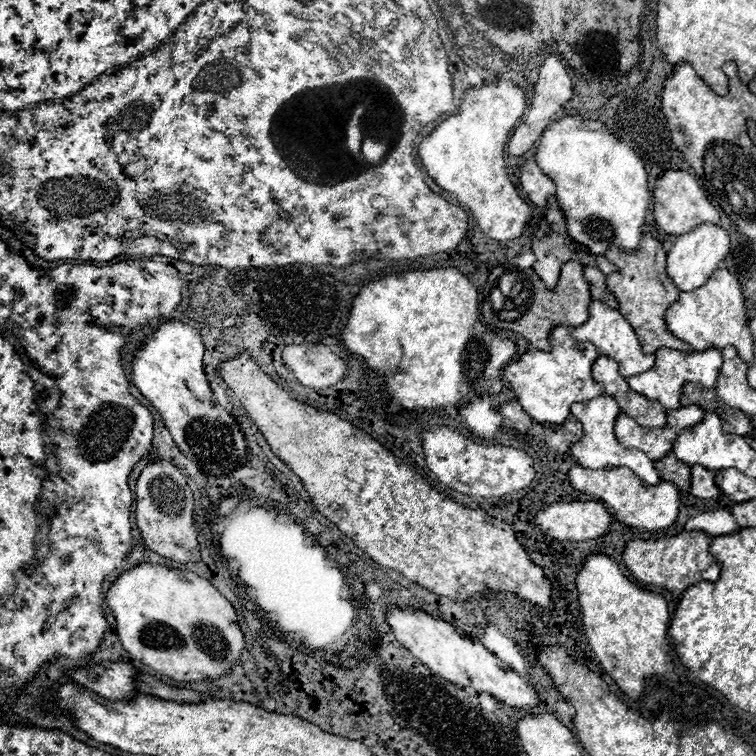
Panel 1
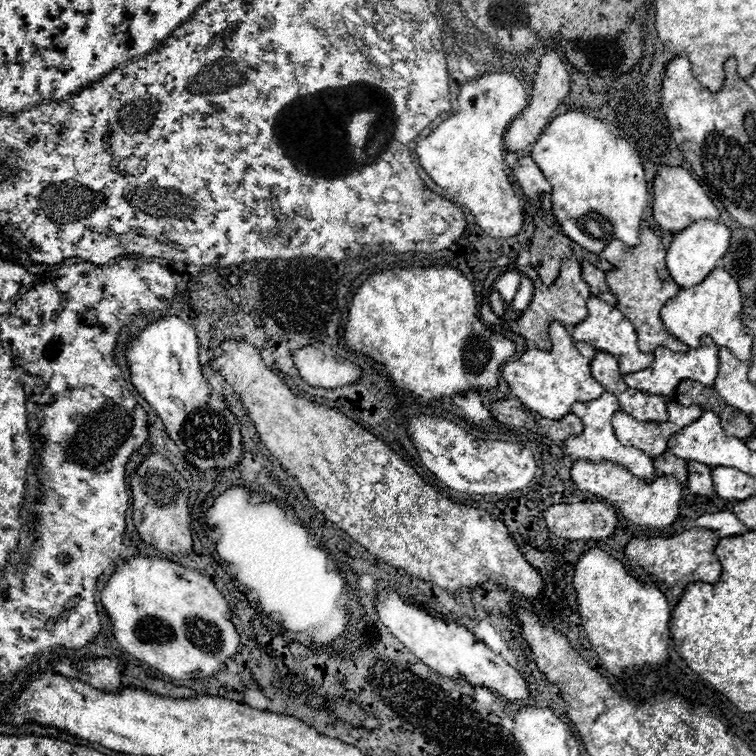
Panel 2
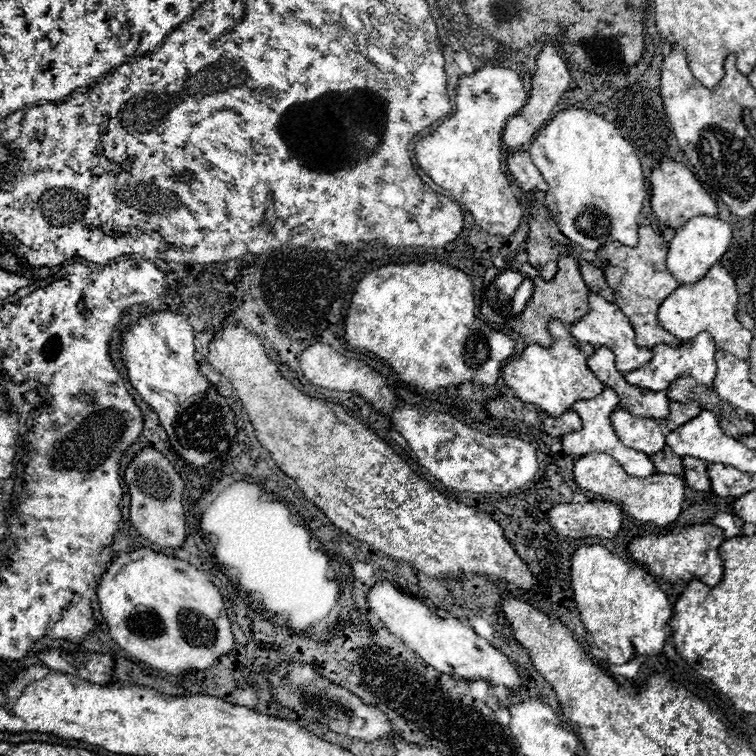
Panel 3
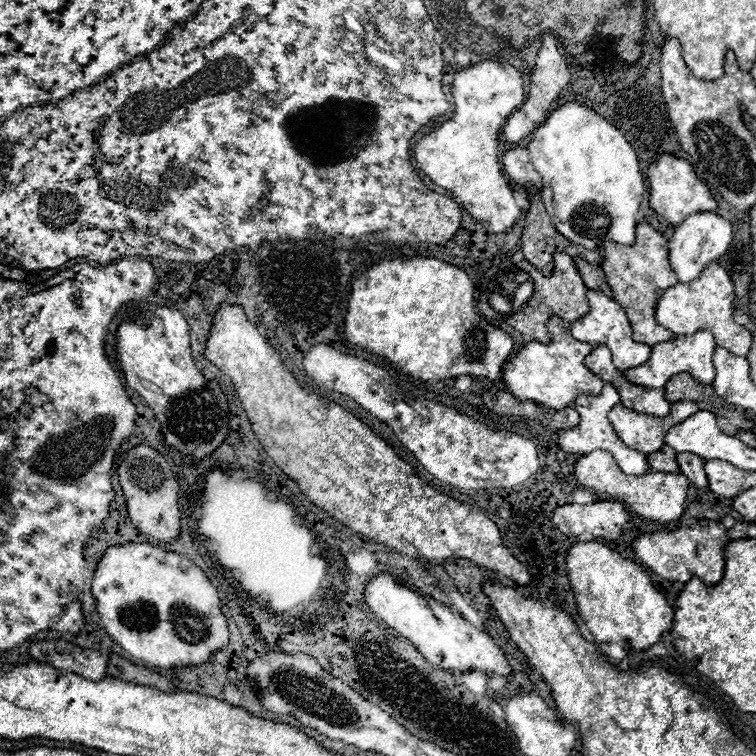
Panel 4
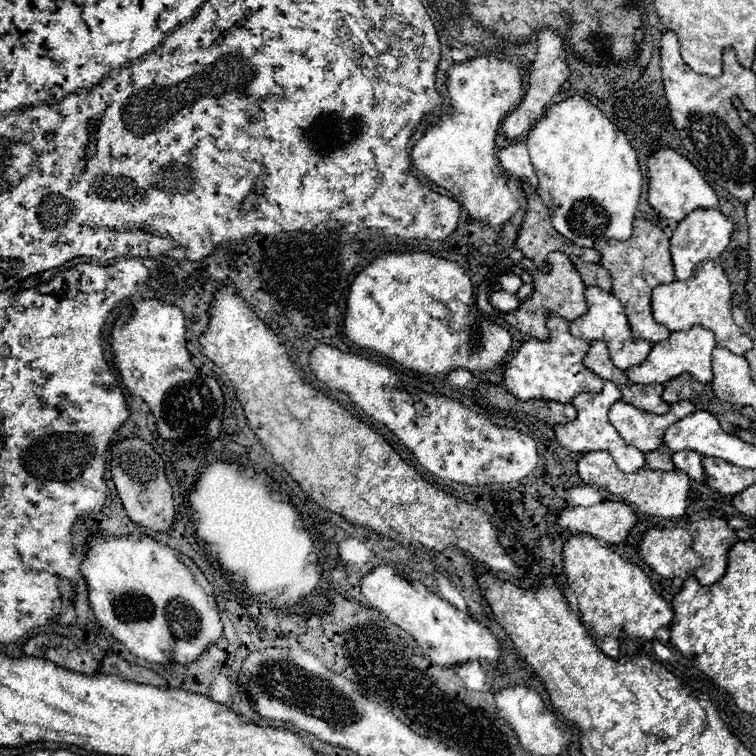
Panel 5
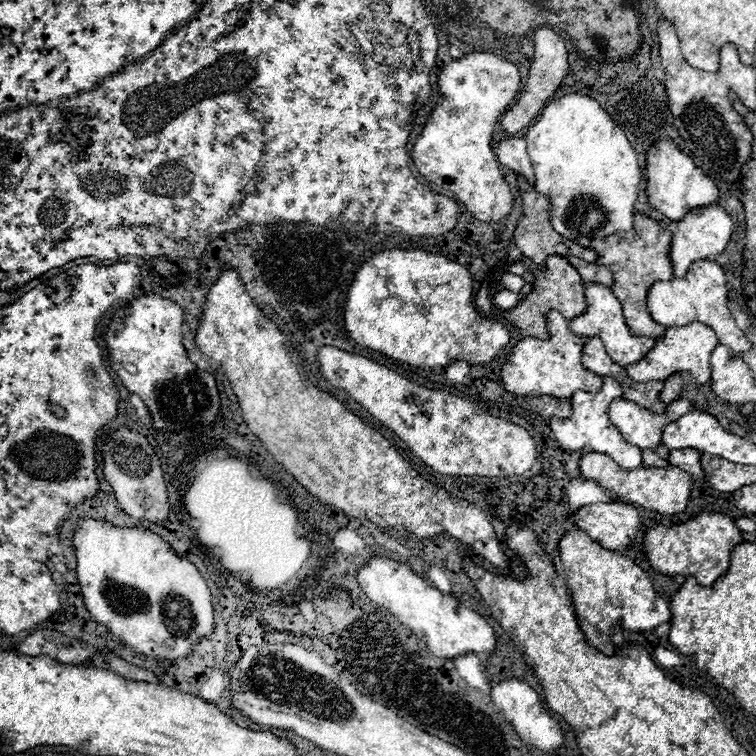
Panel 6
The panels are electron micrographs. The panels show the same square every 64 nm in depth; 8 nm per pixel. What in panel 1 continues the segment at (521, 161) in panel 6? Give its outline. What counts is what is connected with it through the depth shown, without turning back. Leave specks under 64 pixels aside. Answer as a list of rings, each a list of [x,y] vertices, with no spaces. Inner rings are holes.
[[[528,158],[522,168],[520,168],[520,186],[524,190],[524,194],[528,196],[528,200],[534,206],[544,208],[546,206],[546,198],[554,196],[554,184],[552,180],[548,180],[548,176],[544,176],[544,172],[538,168],[538,164],[534,162],[534,158]]]

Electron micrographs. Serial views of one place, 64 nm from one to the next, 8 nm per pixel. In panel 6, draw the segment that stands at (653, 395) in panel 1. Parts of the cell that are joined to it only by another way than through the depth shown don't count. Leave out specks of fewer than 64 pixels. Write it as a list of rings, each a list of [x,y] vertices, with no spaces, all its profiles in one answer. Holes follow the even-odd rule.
[[[690,322],[686,326],[670,326],[666,328],[664,336],[656,340],[656,348],[644,356],[644,360],[638,360],[636,364],[628,364],[626,372],[636,382],[648,382],[648,380],[666,380],[668,376],[676,372],[690,372],[700,380],[700,384],[710,382],[710,354],[716,348],[718,338],[712,328],[708,328],[702,322]]]

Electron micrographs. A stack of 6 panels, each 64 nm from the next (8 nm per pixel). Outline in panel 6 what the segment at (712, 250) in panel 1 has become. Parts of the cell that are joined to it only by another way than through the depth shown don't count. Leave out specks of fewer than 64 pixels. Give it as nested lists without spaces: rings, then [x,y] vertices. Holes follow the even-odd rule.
[[[710,204],[710,206],[700,206],[696,210],[690,210],[678,222],[678,230],[672,234],[672,242],[670,242],[670,264],[674,276],[682,278],[694,260],[704,260],[708,256],[716,256],[716,252],[722,252],[732,232],[734,232],[734,220],[722,206]]]

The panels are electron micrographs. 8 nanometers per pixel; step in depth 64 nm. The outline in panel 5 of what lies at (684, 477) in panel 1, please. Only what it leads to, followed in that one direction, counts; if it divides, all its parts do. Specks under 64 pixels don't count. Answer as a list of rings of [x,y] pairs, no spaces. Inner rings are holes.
[[[660,446],[658,450],[646,452],[646,468],[656,468],[656,470],[674,470],[672,464],[672,450],[666,446]]]

